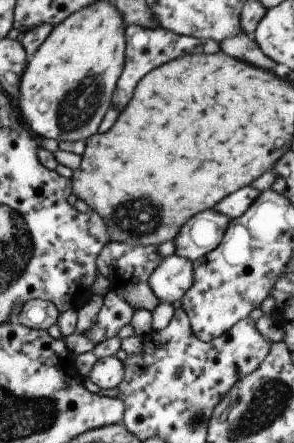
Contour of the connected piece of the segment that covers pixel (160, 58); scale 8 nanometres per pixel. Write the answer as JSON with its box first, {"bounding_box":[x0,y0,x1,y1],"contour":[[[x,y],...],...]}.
{"bounding_box":[111,24,203,111],"contour":[[[129,24],[125,25],[125,47],[124,47],[124,62],[122,70],[120,71],[120,76],[117,78],[115,82],[114,92],[111,96],[111,102],[114,103],[119,110],[121,111],[126,102],[130,100],[130,96],[132,96],[132,88],[136,86],[136,82],[146,74],[146,72],[150,72],[152,68],[156,68],[156,66],[160,66],[160,64],[164,64],[164,62],[168,62],[178,58],[179,56],[184,56],[187,54],[196,54],[202,53],[202,45],[203,42],[200,39],[197,39],[193,36],[188,35],[179,35],[175,32],[166,30],[160,26],[152,27],[149,29],[148,27],[141,27],[140,25]]]}

